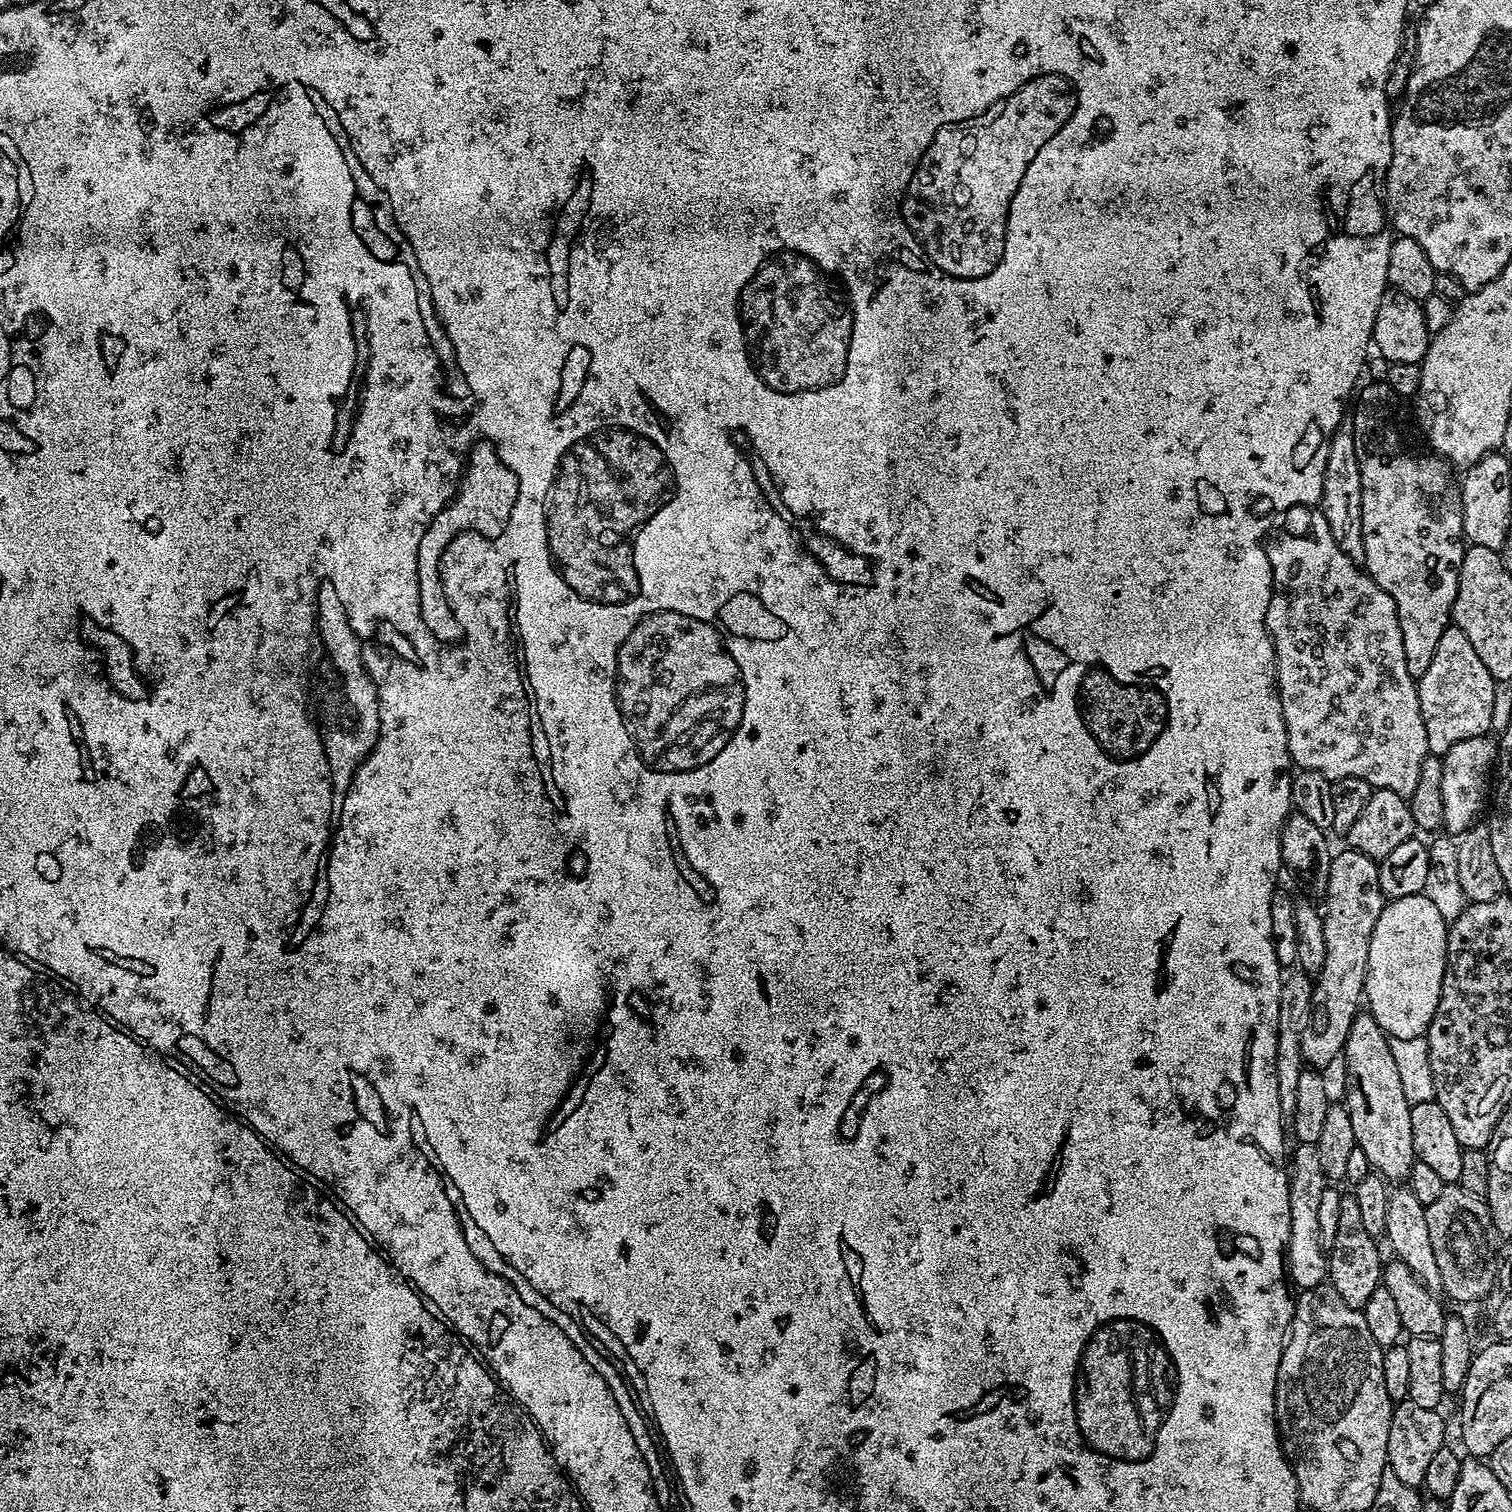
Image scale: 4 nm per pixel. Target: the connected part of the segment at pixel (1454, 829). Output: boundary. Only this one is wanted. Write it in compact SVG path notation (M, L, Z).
M1491 735L1478 738L1466 738L1466 742L1458 742L1442 757L1442 818L1443 831L1448 834L1463 834L1477 823L1480 811L1485 811L1490 800L1490 781L1494 776L1494 765L1498 760L1498 744Z

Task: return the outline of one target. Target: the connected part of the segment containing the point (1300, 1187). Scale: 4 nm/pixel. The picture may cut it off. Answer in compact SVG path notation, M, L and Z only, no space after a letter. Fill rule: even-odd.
M1297 1143L1292 1152L1292 1168L1288 1177L1290 1196L1290 1238L1286 1253L1286 1276L1297 1289L1319 1288L1328 1280L1328 1257L1320 1243L1318 1230L1318 1205L1326 1187L1322 1161L1314 1144Z

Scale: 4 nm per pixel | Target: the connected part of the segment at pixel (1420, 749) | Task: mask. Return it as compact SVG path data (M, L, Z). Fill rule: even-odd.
M1303 504L1287 508L1279 520L1280 529L1277 532L1275 529L1266 540L1274 591L1270 606L1266 610L1264 624L1268 628L1276 655L1276 689L1282 702L1282 718L1286 718L1288 749L1293 765L1300 770L1314 770L1331 781L1351 776L1366 778L1366 782L1370 782L1373 789L1394 790L1394 794L1405 798L1412 796L1414 786L1418 786L1418 774L1422 774L1422 762L1430 753L1426 742L1426 726L1422 722L1418 684L1410 670L1406 670L1406 650L1402 650L1402 626L1398 622L1394 598L1386 594L1386 590L1379 588L1367 571L1357 561L1350 559L1342 550L1342 546L1338 546L1338 542L1334 542L1334 534L1330 534L1330 526L1326 526L1326 518L1319 507Z

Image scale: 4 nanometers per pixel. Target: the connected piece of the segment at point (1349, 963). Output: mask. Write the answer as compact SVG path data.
M1345 847L1330 862L1328 891L1322 897L1322 915L1326 934L1326 962L1315 977L1312 989L1312 1017L1306 1034L1302 1034L1300 1053L1305 1065L1316 1070L1324 1067L1344 1051L1350 1026L1361 1011L1365 999L1364 983L1370 958L1370 938L1386 903L1379 885L1379 863L1358 850Z

